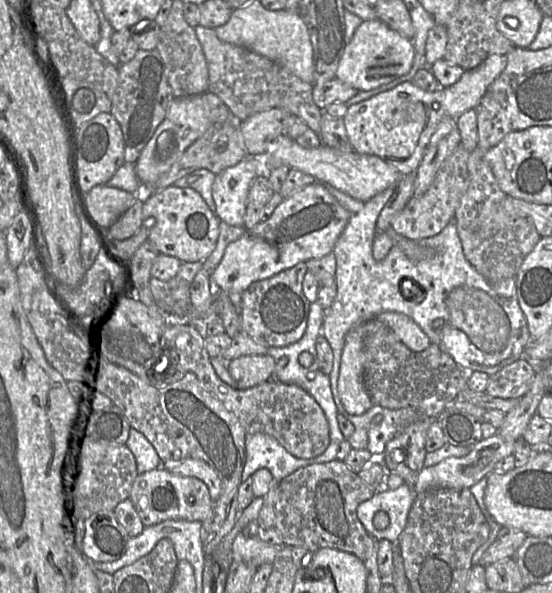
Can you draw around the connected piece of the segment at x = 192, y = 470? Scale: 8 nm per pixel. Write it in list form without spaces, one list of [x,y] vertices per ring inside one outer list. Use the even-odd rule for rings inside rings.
[[[186,458],[178,461],[170,460],[162,463],[162,467],[172,474],[200,479],[209,489],[214,502],[221,494],[221,479],[217,473],[204,461]]]

